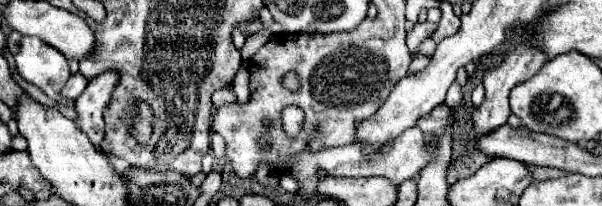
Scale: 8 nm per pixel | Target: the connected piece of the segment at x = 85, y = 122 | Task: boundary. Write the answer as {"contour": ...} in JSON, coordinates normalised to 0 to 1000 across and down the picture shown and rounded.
{"contour":[[[176,340],[153,379],[143,417],[143,437],[126,485],[126,544],[130,544],[130,612],[143,641],[150,689],[156,709],[166,709],[173,680],[173,573],[169,544],[183,505],[186,447],[199,388],[199,350]]]}

